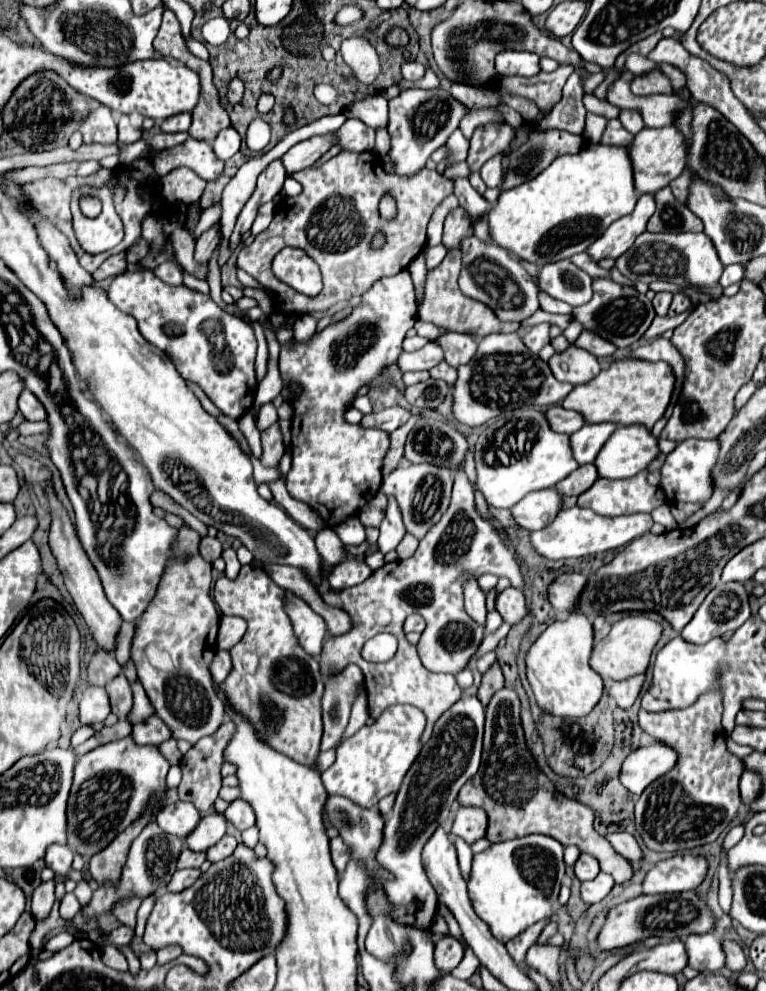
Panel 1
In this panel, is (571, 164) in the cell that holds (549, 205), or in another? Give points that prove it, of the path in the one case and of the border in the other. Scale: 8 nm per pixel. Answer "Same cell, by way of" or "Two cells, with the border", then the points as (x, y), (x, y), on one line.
Same cell, by way of (569, 187)

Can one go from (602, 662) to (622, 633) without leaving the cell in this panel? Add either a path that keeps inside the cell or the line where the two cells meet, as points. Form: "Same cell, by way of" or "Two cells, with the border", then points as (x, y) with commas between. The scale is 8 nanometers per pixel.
Same cell, by way of (613, 650)

